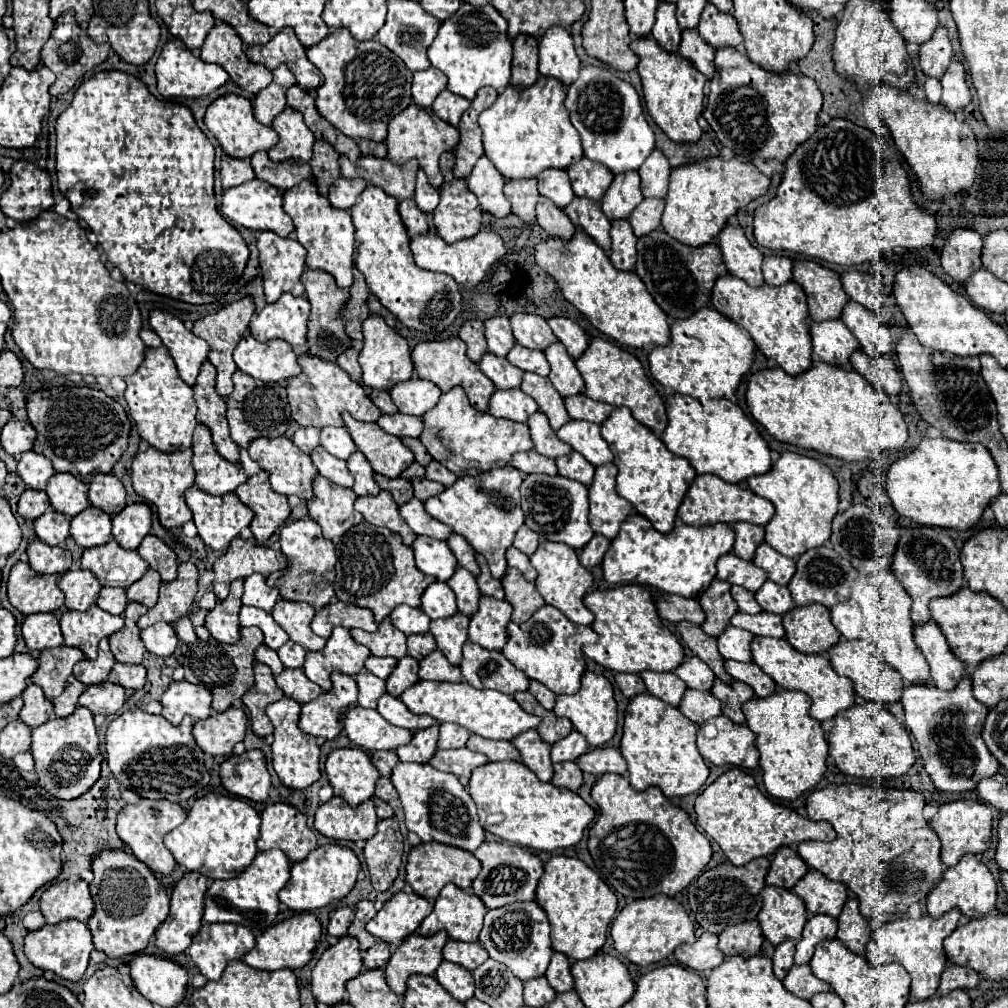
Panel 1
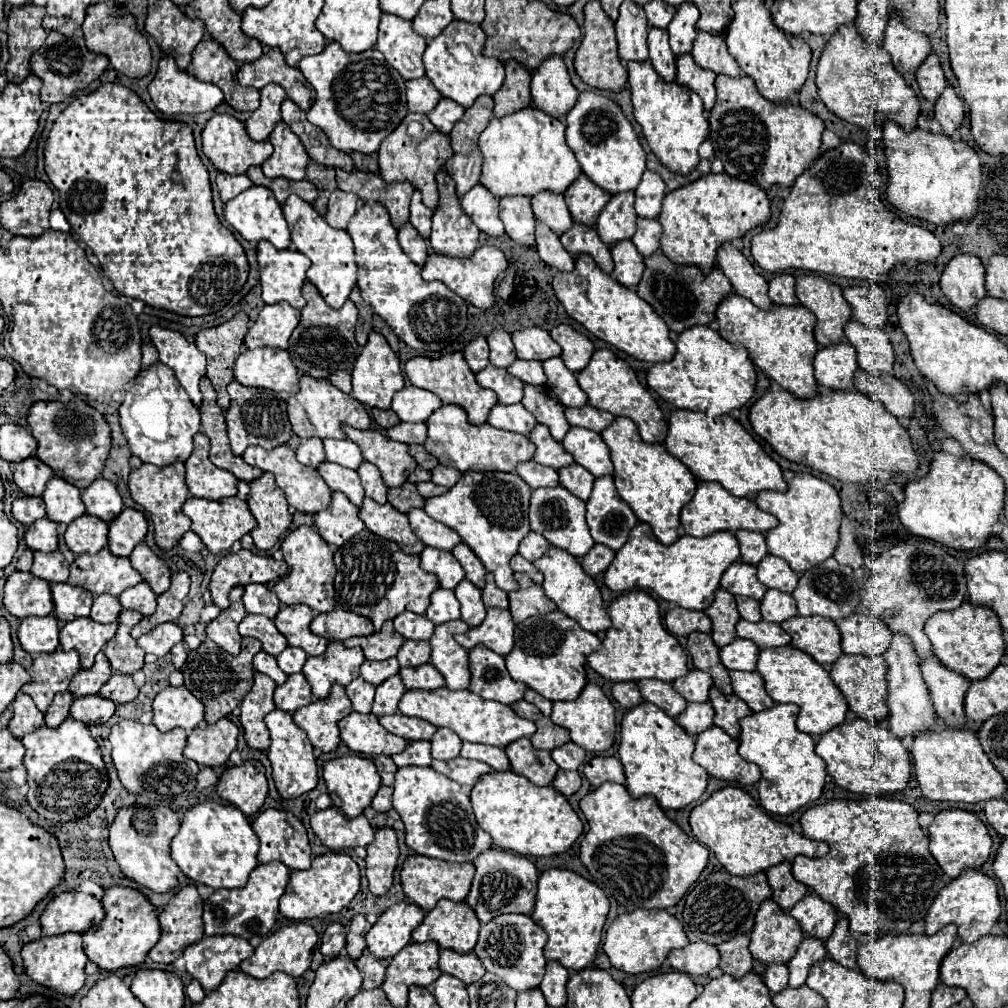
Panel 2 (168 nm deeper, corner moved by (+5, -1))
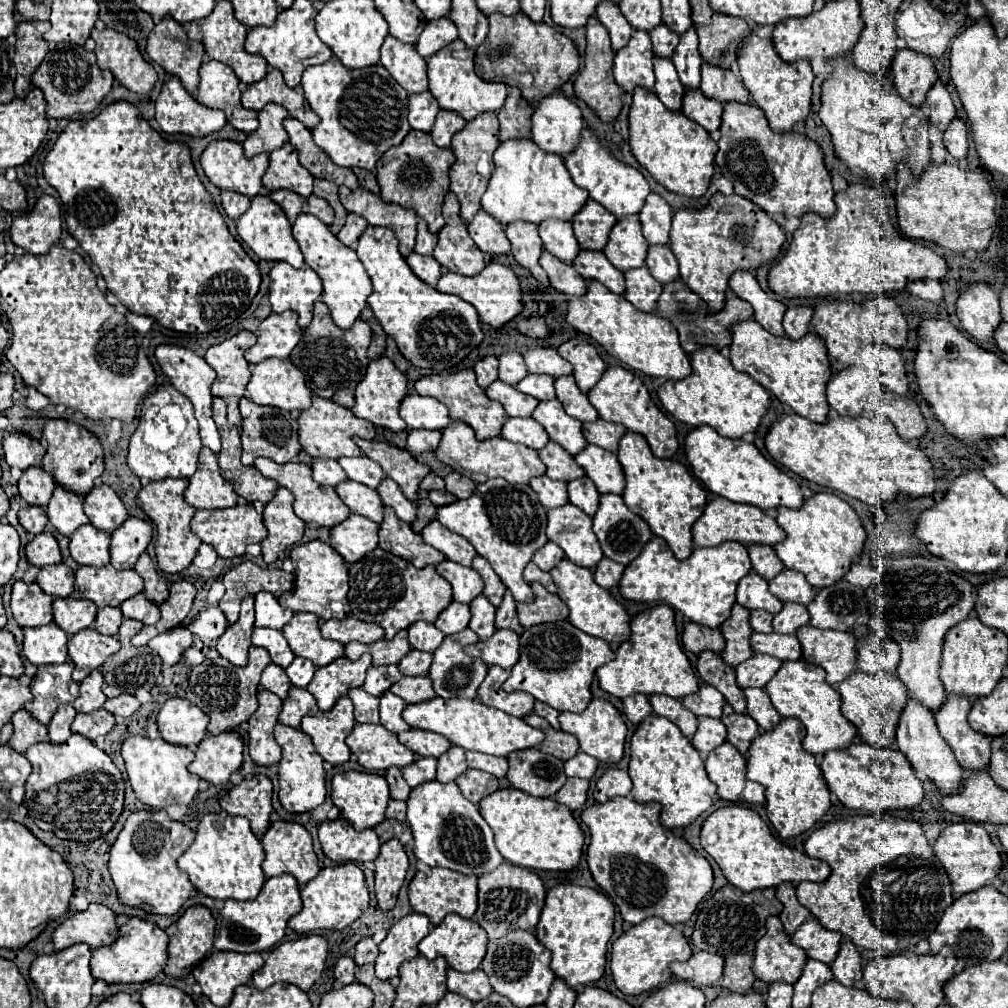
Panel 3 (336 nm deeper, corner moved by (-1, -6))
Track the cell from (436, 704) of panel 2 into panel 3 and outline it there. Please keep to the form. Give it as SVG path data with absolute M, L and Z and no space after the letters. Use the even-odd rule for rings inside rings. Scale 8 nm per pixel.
M433 698L429 702L419 702L419 704L409 704L403 710L405 722L409 722L413 728L437 732L445 736L449 742L465 748L465 750L477 750L493 756L507 756L515 750L525 750L539 746L545 734L539 728L533 728L525 724L523 718L505 714L503 710L485 706L479 698L473 700L463 700L463 698Z

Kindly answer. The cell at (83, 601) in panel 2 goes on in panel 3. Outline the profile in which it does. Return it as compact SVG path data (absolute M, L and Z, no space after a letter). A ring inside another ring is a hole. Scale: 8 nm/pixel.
M55 598L53 612L55 612L55 624L59 624L63 632L73 636L75 632L89 628L95 622L97 604L77 598Z

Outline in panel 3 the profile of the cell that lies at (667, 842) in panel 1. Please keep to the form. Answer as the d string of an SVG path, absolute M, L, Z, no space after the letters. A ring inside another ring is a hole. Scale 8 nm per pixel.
M627 796L593 804L581 814L581 820L591 830L585 858L593 880L605 890L629 924L649 916L659 916L673 926L683 924L713 888L713 870L707 858L697 854L683 836L661 826L659 814L661 804L639 804Z

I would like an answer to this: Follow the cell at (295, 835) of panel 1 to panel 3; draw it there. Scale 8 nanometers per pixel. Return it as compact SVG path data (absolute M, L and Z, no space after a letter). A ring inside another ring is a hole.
M275 820L267 828L265 836L261 838L261 844L265 848L265 860L263 860L263 872L267 878L279 876L279 874L293 874L301 886L305 886L309 880L313 880L319 872L317 856L313 852L313 842L309 832L295 822L285 822L285 820Z

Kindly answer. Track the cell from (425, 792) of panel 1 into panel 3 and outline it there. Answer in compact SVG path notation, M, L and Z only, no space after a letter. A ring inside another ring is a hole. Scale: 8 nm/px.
M431 780L415 786L407 798L407 824L415 838L413 852L427 866L443 866L463 874L481 876L503 862L503 856L493 842L493 830L481 818L479 806L469 802L455 782L443 784Z

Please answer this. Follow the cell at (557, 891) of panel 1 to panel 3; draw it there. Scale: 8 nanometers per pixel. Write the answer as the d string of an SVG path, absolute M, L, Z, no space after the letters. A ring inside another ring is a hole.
M557 884L547 892L541 920L535 928L539 942L551 950L551 970L571 988L597 982L607 964L607 942L613 936L613 902L593 888L575 884Z

